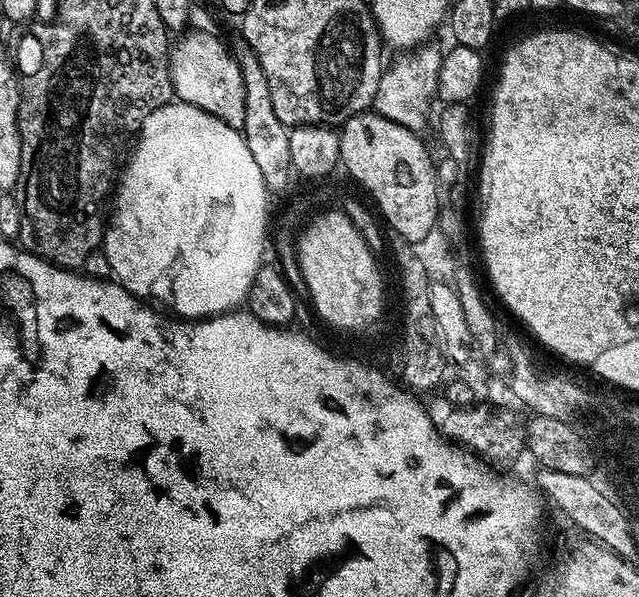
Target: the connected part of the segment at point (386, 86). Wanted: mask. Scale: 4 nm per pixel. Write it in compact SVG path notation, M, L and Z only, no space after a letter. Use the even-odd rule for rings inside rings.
M434 42L395 55L398 57L382 69L382 77L374 95L373 111L392 122L400 122L400 126L408 130L421 133L426 124L426 115L430 112L430 99L435 99L438 90L443 55L443 49L438 49Z

